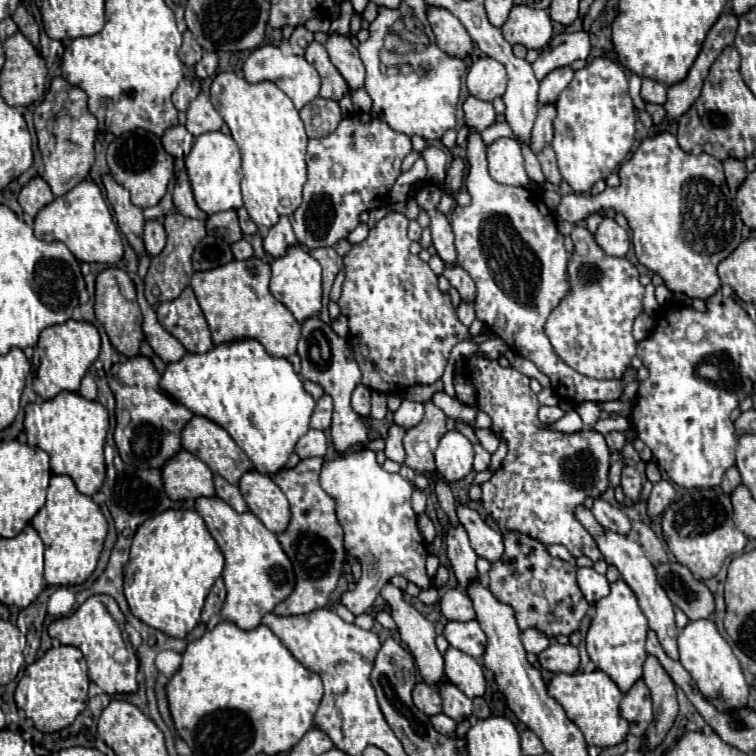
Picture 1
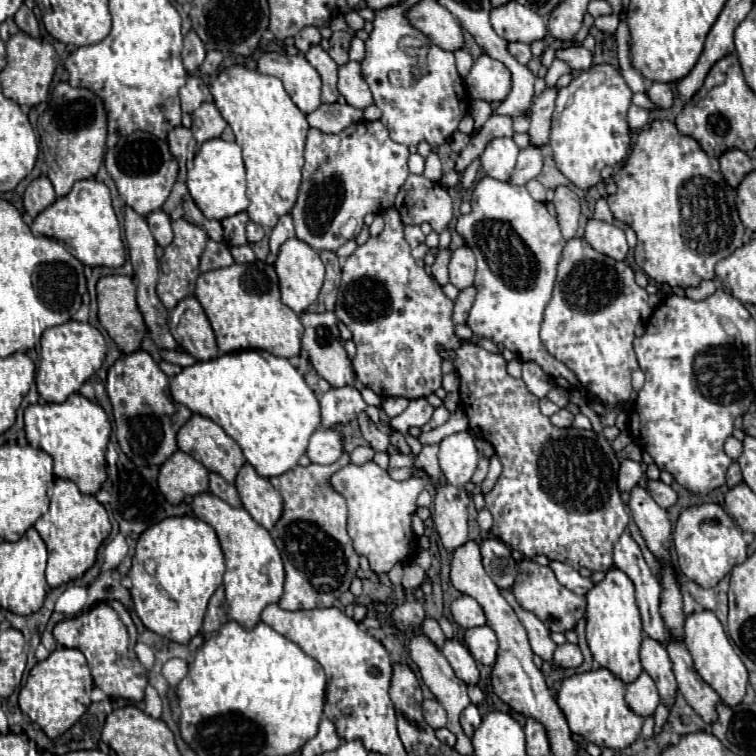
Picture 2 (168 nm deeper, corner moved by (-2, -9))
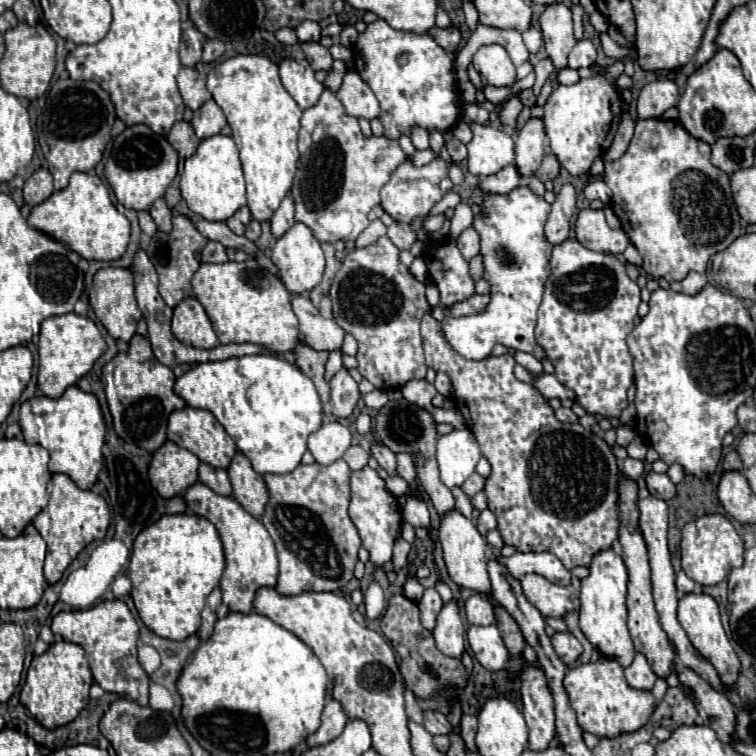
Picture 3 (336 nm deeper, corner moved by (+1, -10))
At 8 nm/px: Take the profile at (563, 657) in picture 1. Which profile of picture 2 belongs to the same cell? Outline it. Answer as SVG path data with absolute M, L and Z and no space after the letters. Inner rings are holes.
M573 643L557 645L557 649L555 649L555 663L559 667L563 667L563 669L579 667L583 663L583 655L581 655L579 645L573 645Z

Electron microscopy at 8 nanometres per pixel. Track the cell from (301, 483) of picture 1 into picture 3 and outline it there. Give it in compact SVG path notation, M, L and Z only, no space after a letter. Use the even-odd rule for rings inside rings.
M344 460L330 466L300 464L290 474L264 474L270 502L266 504L262 524L270 532L278 560L280 576L276 592L298 596L302 592L338 592L354 574L358 562L360 538L348 516L350 468Z

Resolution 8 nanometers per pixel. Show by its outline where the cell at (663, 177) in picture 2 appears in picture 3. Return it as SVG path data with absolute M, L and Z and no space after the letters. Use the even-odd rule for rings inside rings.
M638 120L626 154L614 162L606 162L604 166L604 182L612 190L612 210L644 260L642 270L654 280L684 280L692 270L704 274L708 260L716 252L726 250L742 234L740 216L730 192L730 178L710 162L710 146L692 138L678 120Z

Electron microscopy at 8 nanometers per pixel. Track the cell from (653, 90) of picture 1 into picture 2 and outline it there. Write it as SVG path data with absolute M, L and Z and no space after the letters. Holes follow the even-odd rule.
M653 83L649 89L647 89L647 95L651 99L651 103L659 109L669 109L673 105L673 89L669 87L669 83Z

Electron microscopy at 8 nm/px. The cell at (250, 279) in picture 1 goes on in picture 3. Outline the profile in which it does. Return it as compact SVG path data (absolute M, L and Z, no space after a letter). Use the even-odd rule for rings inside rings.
M254 258L244 262L200 264L192 278L194 296L204 306L220 344L258 344L274 354L292 352L298 344L298 318L292 312L292 296L278 276L260 268Z

